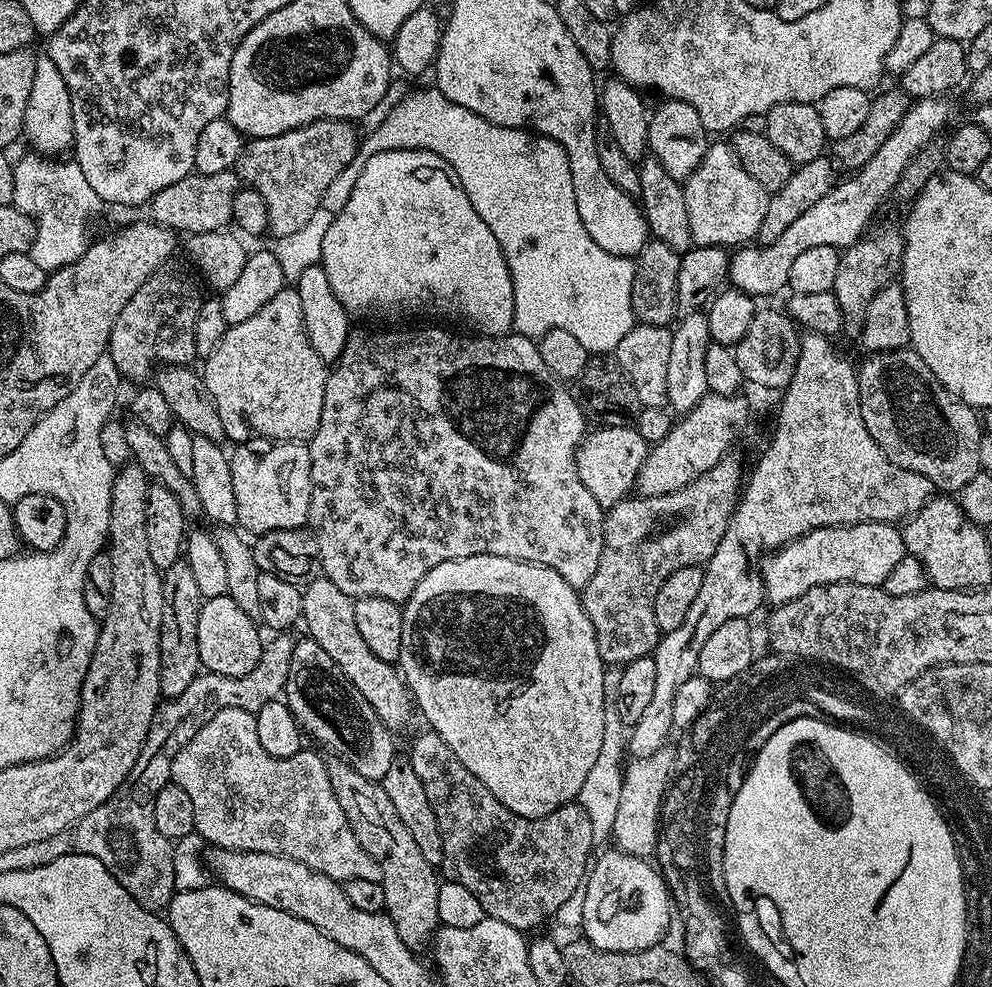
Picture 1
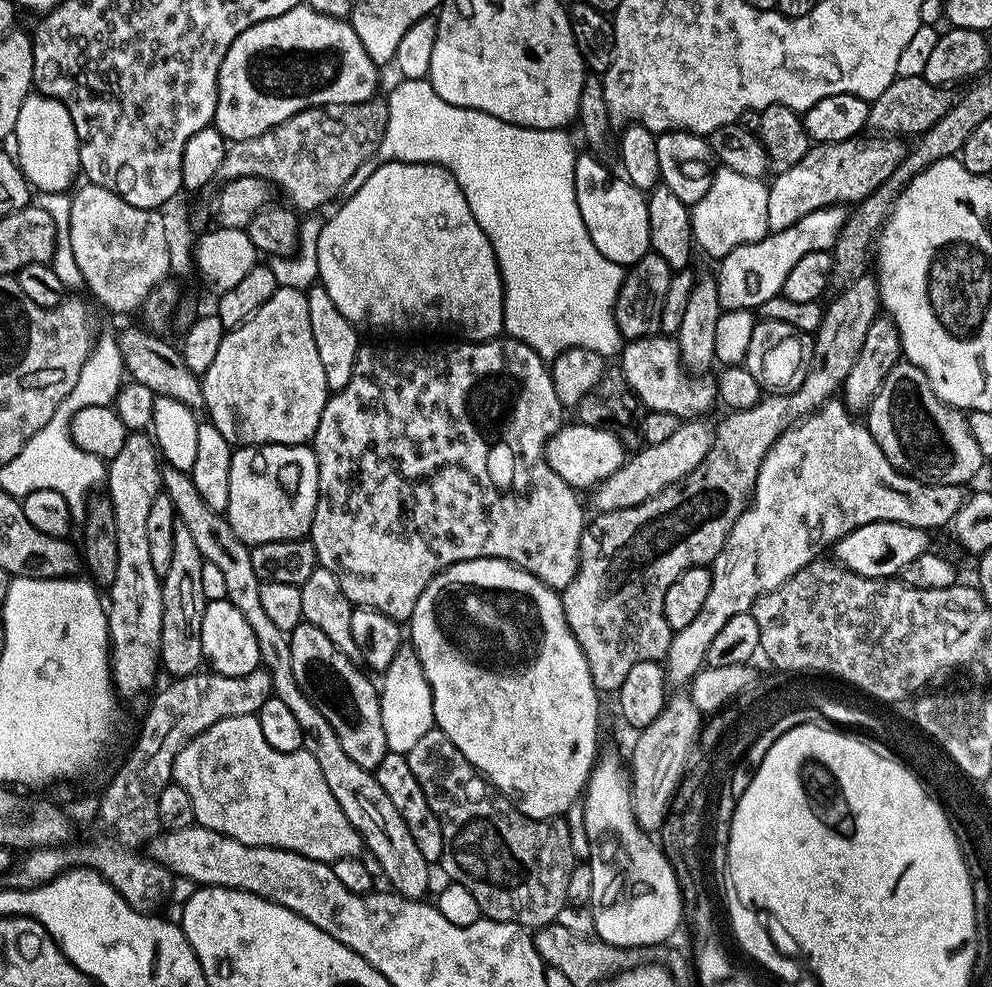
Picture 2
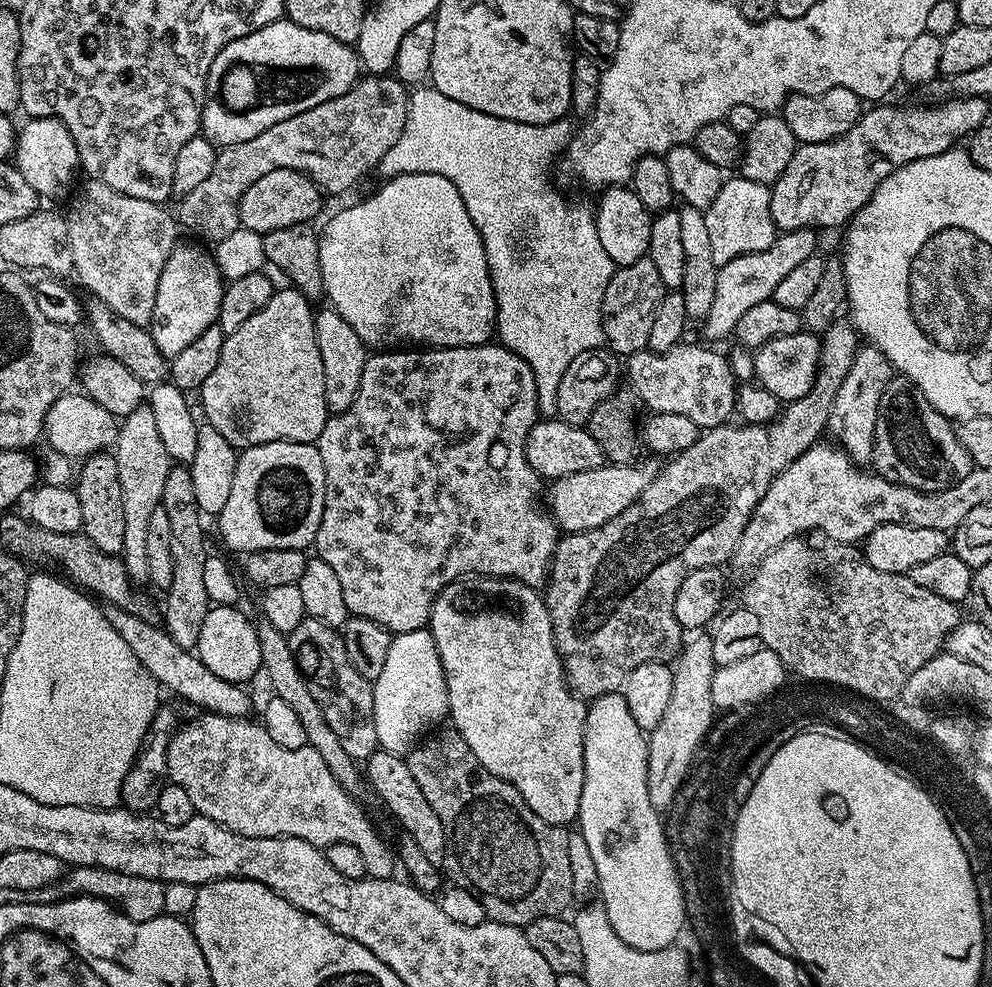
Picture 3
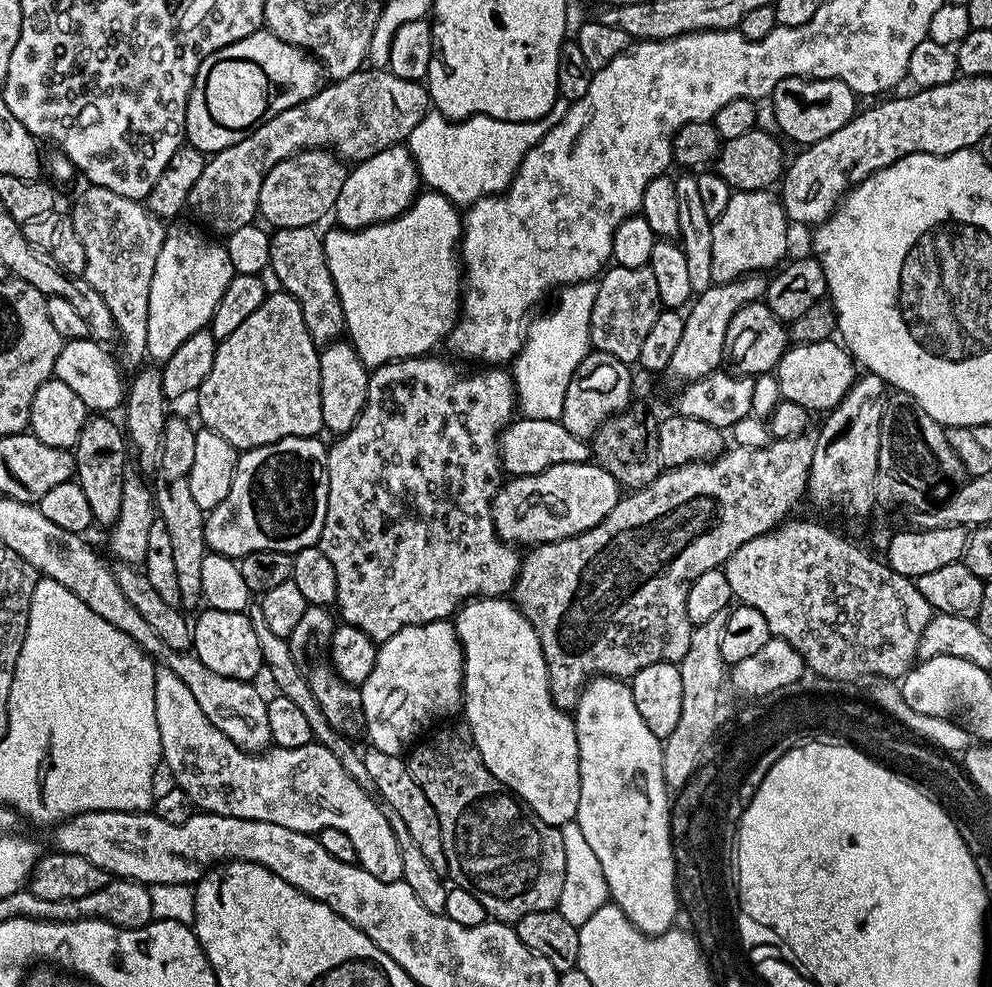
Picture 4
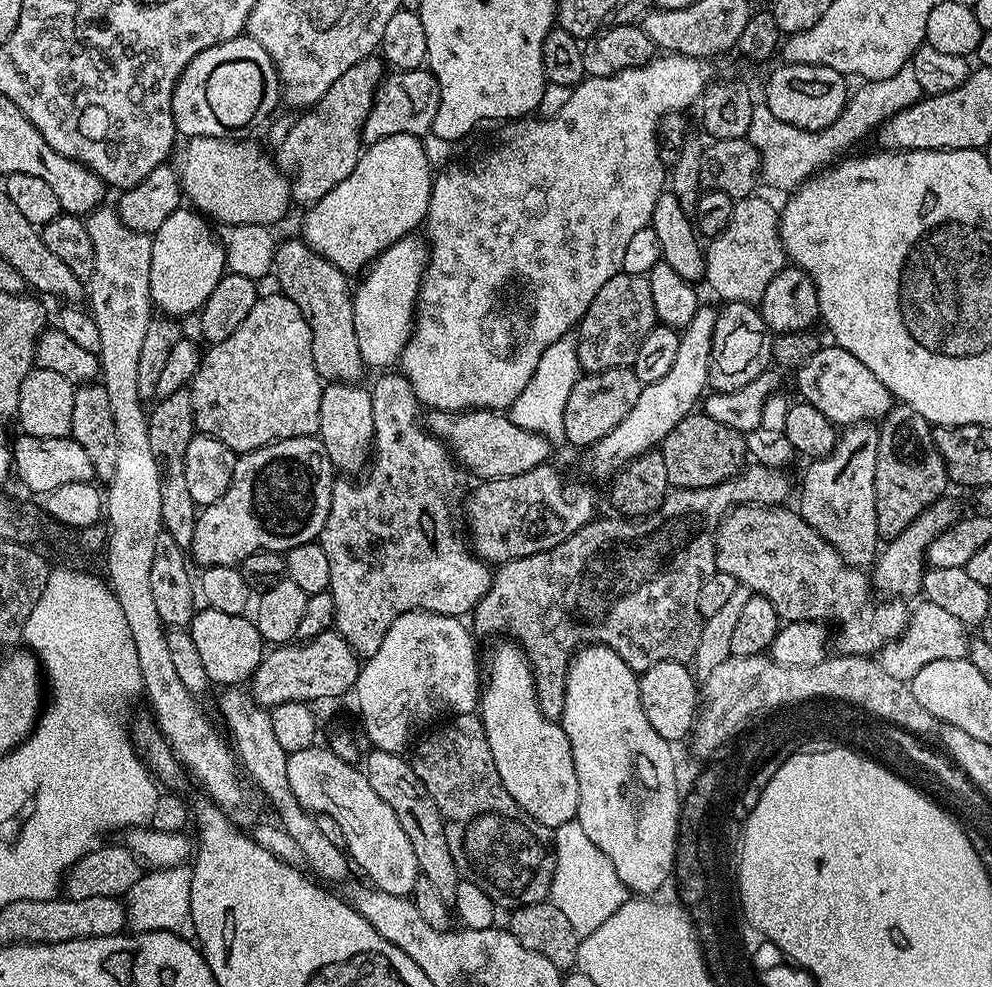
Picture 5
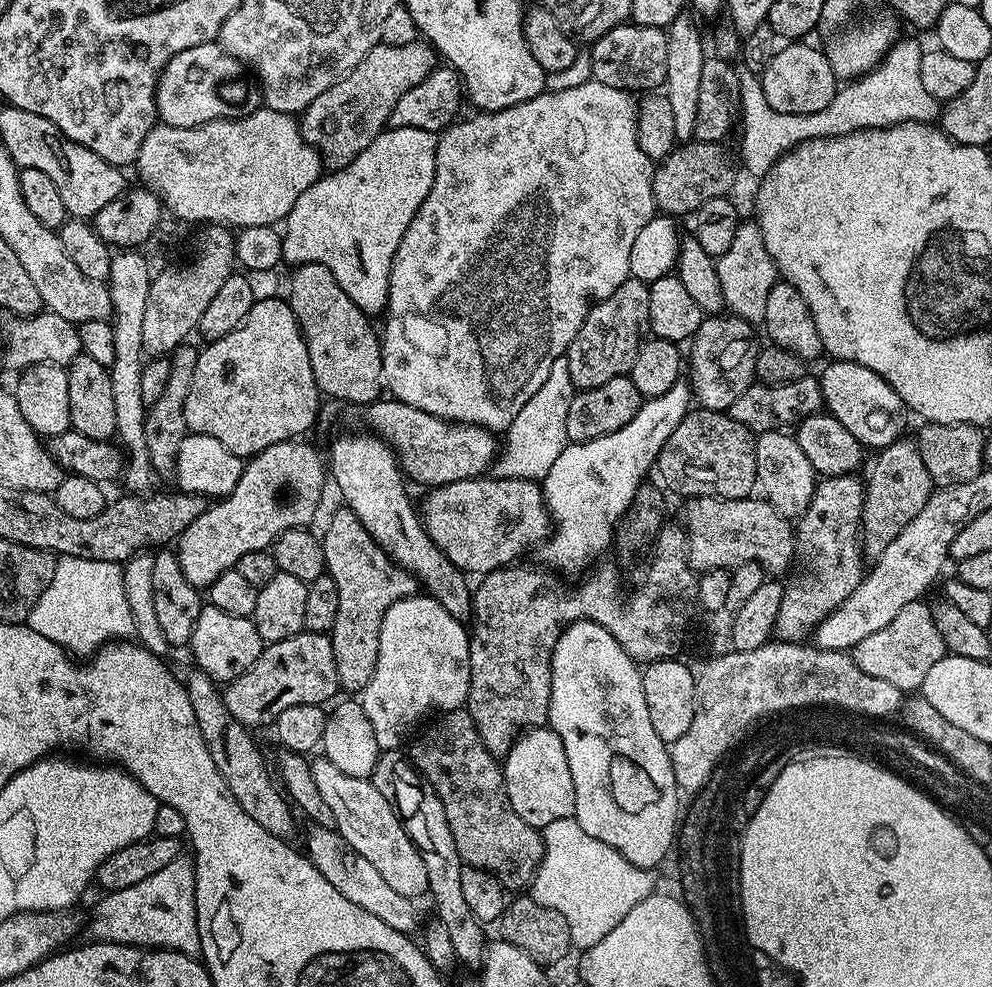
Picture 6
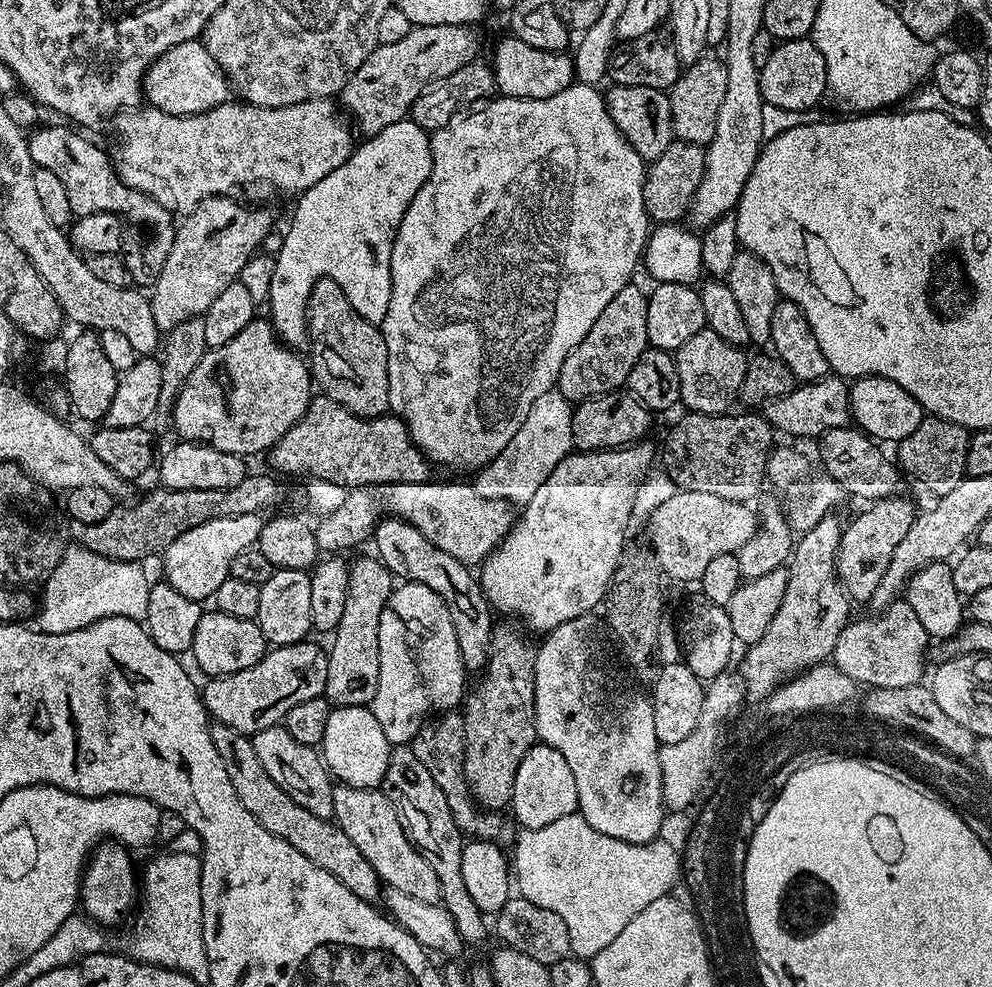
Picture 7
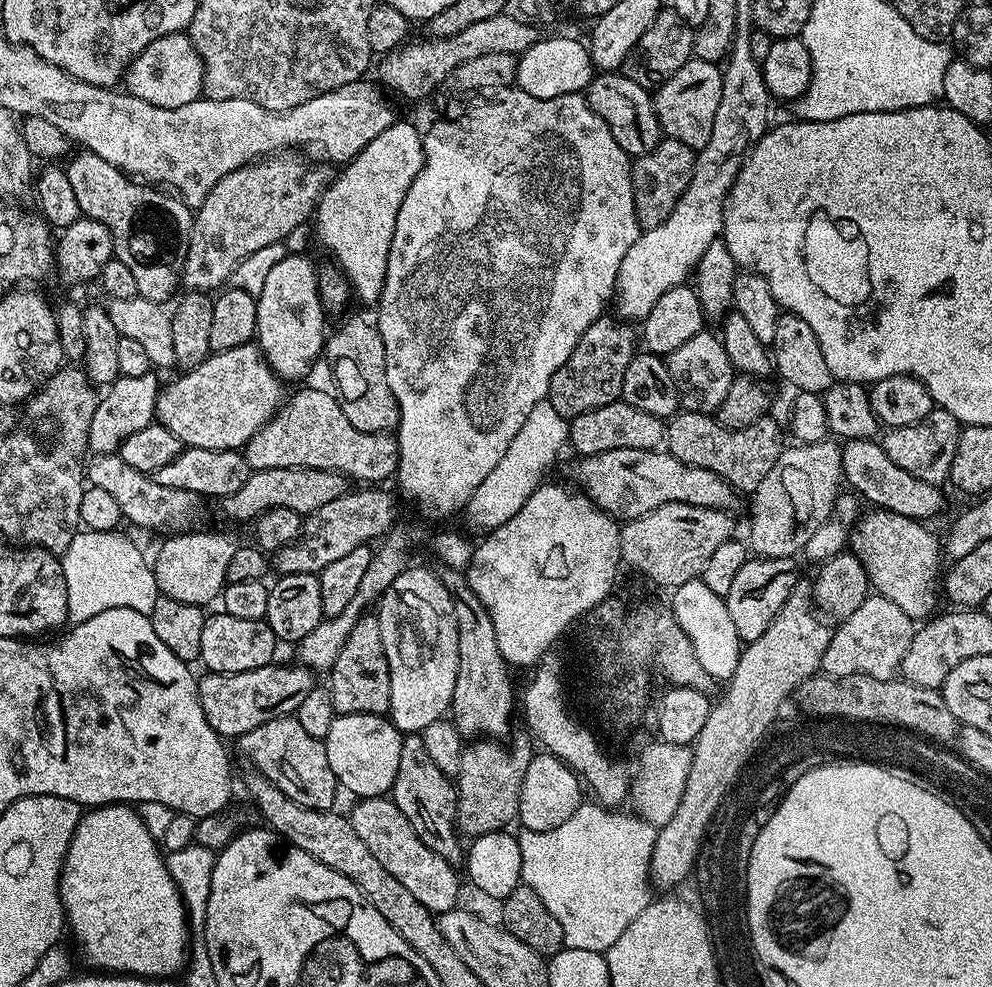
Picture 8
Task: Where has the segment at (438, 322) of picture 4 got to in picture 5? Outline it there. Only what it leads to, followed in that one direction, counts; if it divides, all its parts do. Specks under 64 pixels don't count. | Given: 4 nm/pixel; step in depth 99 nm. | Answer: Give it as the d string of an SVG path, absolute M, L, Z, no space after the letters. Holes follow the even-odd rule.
M419 235L404 236L377 256L363 273L360 285L355 285L354 334L358 334L358 350L362 350L365 369L388 370L399 361L406 342L412 336L416 319L416 299L420 283L428 268L430 249Z

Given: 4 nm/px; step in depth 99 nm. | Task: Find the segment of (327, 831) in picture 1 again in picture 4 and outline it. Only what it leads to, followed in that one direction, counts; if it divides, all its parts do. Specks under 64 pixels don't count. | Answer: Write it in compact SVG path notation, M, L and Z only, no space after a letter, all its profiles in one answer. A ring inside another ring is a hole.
M160 666L157 667L154 674L154 718L158 718L158 734L160 735L160 745L162 746L162 764L168 772L173 776L175 787L181 788L189 798L192 799L193 805L201 812L213 812L214 814L222 814L223 816L233 816L234 818L246 818L254 822L274 822L274 826L286 826L286 830L298 830L309 834L318 834L322 830L329 828L330 830L342 830L342 834L350 837L350 842L354 842L354 850L360 867L365 868L370 874L374 874L374 878L378 878L382 882L394 882L395 880L403 880L402 855L399 850L398 840L394 836L390 824L386 822L379 803L370 793L362 790L357 782L342 768L340 762L330 750L315 742L306 746L294 746L293 748L277 748L269 747L267 750L257 754L254 752L243 752L234 742L230 742L230 738L226 738L226 734L222 734L222 730L218 730L218 726L214 726L214 722L210 722L210 718L206 718L206 714L202 714L202 709L198 707L198 701L194 698L194 694L190 694L190 686L186 686L186 682L182 682L182 678L178 678L174 674L174 670Z

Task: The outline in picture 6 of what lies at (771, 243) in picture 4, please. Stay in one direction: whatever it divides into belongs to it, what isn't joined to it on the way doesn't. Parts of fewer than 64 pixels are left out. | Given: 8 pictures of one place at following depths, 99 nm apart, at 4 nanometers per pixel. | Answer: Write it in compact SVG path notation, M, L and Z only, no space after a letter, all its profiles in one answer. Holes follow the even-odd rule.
M741 223L740 229L734 234L734 242L730 242L726 254L716 257L716 269L718 282L722 286L725 309L731 315L742 318L753 326L763 325L766 318L766 298L778 282L778 273L774 266L774 258L770 258L766 242L762 242L760 227L756 223Z

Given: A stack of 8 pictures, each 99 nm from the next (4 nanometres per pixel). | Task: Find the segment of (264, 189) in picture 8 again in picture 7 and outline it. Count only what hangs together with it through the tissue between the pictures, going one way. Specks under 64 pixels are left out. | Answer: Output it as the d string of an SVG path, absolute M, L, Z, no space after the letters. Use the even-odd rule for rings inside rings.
M211 196L177 223L166 266L162 266L162 274L158 274L150 288L154 322L158 322L161 333L166 334L174 326L210 310L210 302L238 279L242 266L257 255L268 232L273 231L272 216L264 209L267 207L256 206L253 212L248 212L247 203L239 204L232 199L236 198Z

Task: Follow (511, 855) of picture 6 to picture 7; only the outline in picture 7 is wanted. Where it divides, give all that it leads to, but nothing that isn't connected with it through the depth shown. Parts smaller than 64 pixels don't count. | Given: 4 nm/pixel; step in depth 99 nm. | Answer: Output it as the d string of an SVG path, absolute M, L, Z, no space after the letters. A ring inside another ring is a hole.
M445 711L435 718L429 719L417 731L411 740L414 758L426 766L430 778L446 794L446 803L450 805L450 814L454 814L454 822L460 827L465 837L473 840L489 840L491 844L508 846L514 840L514 824L507 815L496 810L481 810L468 789L464 773L464 718L459 711Z

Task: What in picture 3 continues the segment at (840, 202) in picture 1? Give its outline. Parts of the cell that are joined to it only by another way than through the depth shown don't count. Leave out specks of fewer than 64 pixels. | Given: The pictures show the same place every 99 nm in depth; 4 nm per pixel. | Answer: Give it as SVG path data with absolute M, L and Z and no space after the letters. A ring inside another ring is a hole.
M799 228L793 232L777 235L775 242L766 250L758 250L754 254L742 254L742 258L734 258L734 262L720 265L714 303L710 305L710 314L706 314L706 318L702 321L705 336L703 339L716 342L712 340L731 337L746 310L758 306L758 302L771 300L774 290L778 290L778 282L782 282L782 278L786 278L786 274L790 274L794 266L799 266L802 262L806 262L806 258L817 255L816 236L817 233L813 229Z

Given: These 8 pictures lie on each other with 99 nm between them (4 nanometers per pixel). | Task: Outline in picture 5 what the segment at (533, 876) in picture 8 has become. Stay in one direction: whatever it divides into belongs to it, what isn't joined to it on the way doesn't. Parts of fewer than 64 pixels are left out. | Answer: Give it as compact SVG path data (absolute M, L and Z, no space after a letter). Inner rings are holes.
M577 820L566 822L554 830L554 843L556 846L556 865L550 903L558 906L562 914L574 926L577 936L583 938L598 930L618 906L622 906L630 899L627 886L618 878L618 870L614 870L614 862L586 838L586 830Z

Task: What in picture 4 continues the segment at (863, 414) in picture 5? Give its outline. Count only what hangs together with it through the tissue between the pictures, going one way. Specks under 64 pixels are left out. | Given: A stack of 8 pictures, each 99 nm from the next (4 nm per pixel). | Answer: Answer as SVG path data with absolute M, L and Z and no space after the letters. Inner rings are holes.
M835 339L809 344L792 344L782 354L774 369L780 396L798 402L809 414L827 414L846 398L850 386L858 378L858 365L851 352Z

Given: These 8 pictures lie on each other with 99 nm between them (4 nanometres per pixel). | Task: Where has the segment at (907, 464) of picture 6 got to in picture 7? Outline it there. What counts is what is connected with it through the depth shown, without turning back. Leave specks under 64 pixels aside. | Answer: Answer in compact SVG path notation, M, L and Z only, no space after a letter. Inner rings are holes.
M903 494L873 500L865 508L868 508L865 512L858 513L849 524L847 521L843 525L836 555L836 576L853 601L868 602L871 601L882 574L886 574L886 566L890 566L894 550L898 550L898 542L906 538L910 526L916 521L918 508Z

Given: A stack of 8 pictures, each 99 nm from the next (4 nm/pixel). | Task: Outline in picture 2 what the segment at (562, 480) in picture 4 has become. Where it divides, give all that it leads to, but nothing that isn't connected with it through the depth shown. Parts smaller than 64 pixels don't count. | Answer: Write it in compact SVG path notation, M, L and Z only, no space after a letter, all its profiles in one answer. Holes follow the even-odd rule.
M688 418L666 438L666 442L649 444L641 447L641 452L636 452L627 457L624 465L610 478L606 478L591 489L592 504L597 513L626 510L630 506L638 506L650 498L654 498L662 490L674 486L682 478L686 478L702 461L708 457L714 435L713 425L707 424L704 418Z

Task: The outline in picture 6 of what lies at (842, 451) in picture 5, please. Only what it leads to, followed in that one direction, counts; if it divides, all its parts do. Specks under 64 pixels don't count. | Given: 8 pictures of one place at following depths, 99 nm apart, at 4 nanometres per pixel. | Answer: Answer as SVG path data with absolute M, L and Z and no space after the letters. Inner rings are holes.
M859 475L825 476L815 485L812 497L804 512L799 513L795 525L796 551L799 559L804 559L804 572L800 572L792 581L787 581L782 598L782 606L778 609L778 622L775 635L784 642L804 642L815 633L818 625L829 616L862 582L866 571L866 560L862 555L862 537L860 519L864 504L864 484Z

